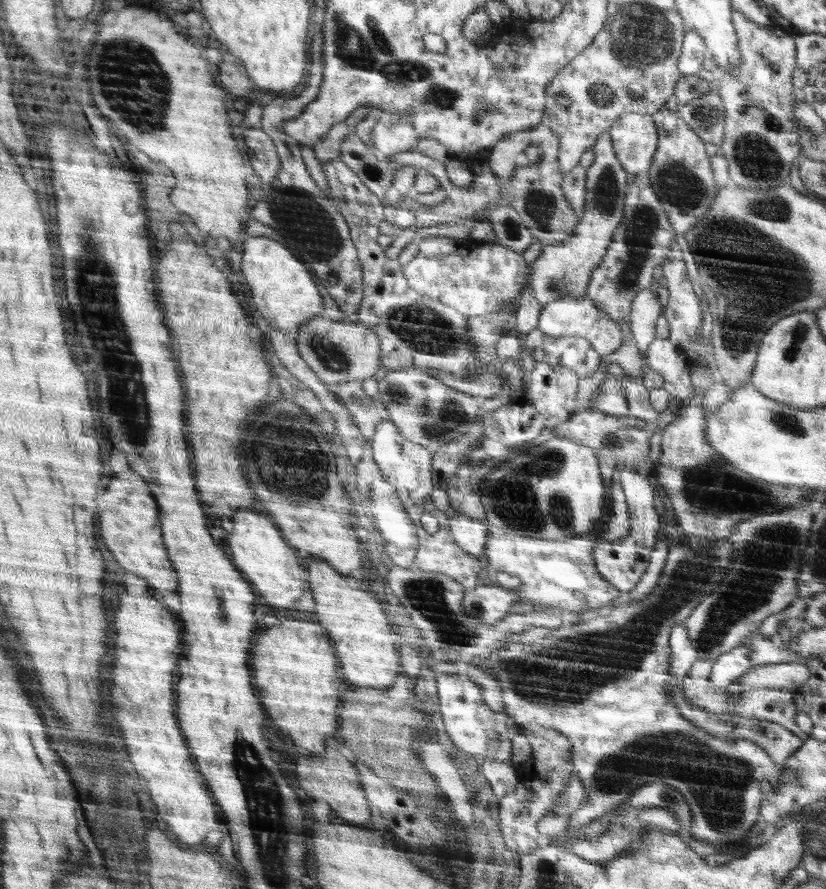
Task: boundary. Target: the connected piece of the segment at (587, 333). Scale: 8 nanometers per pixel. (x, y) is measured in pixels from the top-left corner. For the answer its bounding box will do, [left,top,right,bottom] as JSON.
[537,294,625,355]

